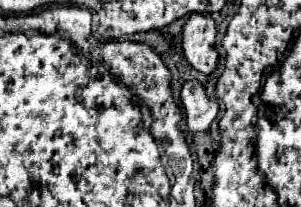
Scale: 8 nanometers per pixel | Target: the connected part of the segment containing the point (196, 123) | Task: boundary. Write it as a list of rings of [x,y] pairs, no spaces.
[[[186,81],[180,97],[188,131],[206,131],[218,115],[218,103],[206,97],[204,87],[198,81]]]

